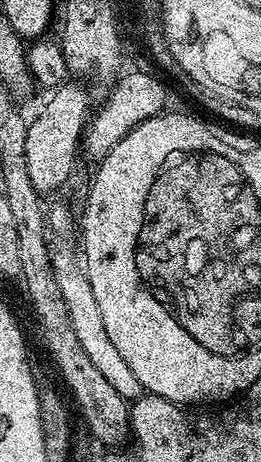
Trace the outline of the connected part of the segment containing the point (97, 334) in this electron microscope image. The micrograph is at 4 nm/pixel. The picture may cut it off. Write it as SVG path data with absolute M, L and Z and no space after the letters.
M52 248L52 265L54 274L58 278L58 290L62 290L62 298L66 298L66 306L70 314L70 322L74 326L74 334L78 337L78 342L82 342L82 350L86 350L86 355L94 366L98 366L98 371L106 377L106 382L122 394L126 401L133 401L141 395L142 389L138 378L130 371L130 366L126 366L126 361L122 359L122 354L118 354L114 342L106 338L106 330L102 326L102 314L98 311L98 302L94 302L94 290L90 290L90 282L87 275L72 261L72 252L68 248Z

